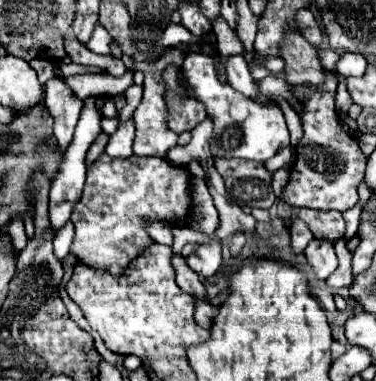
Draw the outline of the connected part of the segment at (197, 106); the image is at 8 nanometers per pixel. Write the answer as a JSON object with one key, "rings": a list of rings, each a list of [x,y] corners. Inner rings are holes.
{"rings":[[[167,66],[163,72],[165,102],[167,102],[167,124],[175,134],[193,130],[205,118],[205,104],[187,94],[181,70]]]}

